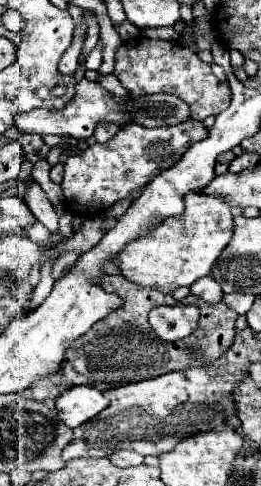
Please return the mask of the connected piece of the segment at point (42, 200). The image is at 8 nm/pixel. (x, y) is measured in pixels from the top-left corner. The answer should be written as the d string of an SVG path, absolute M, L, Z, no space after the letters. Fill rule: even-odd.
M27 177L27 179L17 179L17 183L19 183L19 185L27 185L25 193L23 193L23 189L19 189L19 195L25 199L25 203L29 205L31 213L35 215L35 219L41 221L49 231L57 231L57 227L59 227L59 217L57 217L57 213L55 213L55 207L53 207L53 205L49 203L49 199L45 197L43 189L41 189L31 177Z

